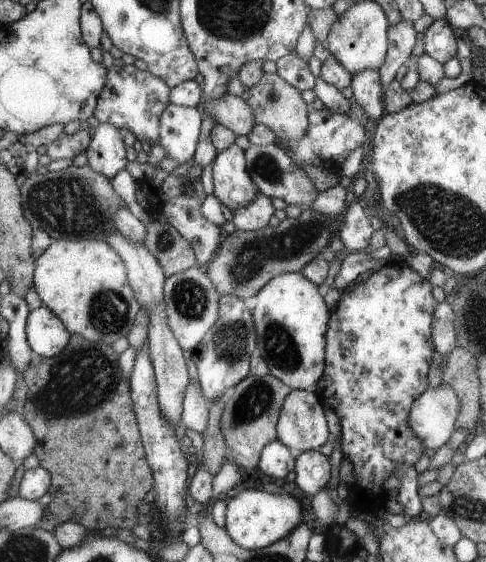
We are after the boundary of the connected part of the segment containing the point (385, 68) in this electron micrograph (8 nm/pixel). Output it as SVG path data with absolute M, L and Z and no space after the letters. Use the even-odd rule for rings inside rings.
M400 20L396 25L389 27L389 52L378 69L379 80L382 87L386 87L394 80L396 69L408 59L412 47L416 43L416 32L412 22Z

